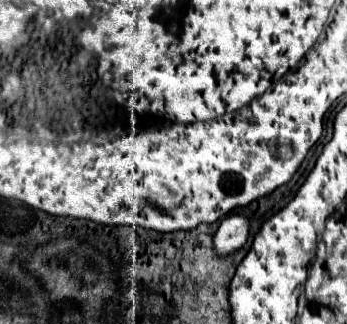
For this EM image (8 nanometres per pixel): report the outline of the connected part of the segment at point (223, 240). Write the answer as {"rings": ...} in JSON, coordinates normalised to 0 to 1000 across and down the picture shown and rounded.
{"rings":[[[666,657],[637,682],[631,713],[620,719],[620,769],[631,787],[671,781],[677,769],[700,762],[718,731],[718,670],[695,657]]]}

